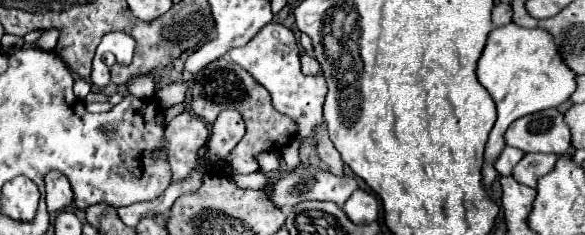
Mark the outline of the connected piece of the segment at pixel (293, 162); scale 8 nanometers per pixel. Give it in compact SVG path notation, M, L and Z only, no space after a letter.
M294 138L288 146L284 146L284 162L288 164L288 170L296 168L300 164L300 158L298 158L298 148L300 148L300 142L298 138Z

